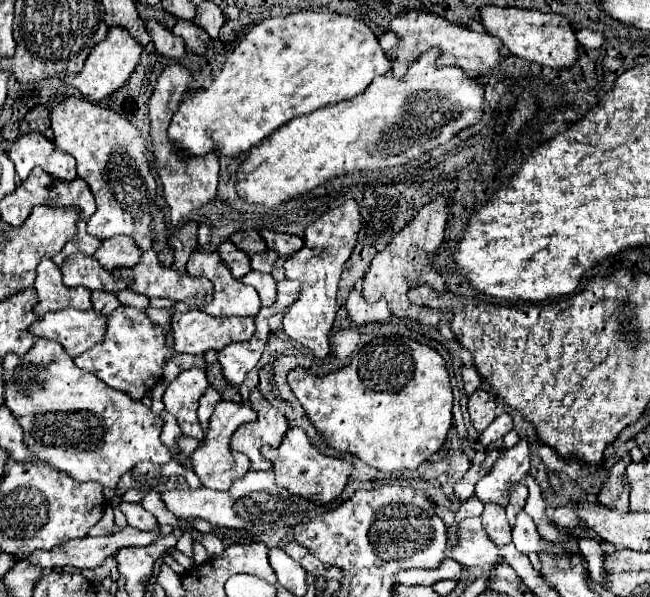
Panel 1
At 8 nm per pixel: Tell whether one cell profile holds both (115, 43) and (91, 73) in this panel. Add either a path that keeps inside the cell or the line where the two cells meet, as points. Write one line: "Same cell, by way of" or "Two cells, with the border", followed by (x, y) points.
Same cell, by way of (105, 60)

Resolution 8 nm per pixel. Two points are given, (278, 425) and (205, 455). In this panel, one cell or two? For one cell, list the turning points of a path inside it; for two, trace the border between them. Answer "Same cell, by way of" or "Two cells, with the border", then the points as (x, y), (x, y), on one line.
Two cells, with the border (249, 404), (256, 411), (256, 421), (241, 425), (232, 434), (230, 450), (233, 453), (245, 454), (250, 459), (251, 469)

